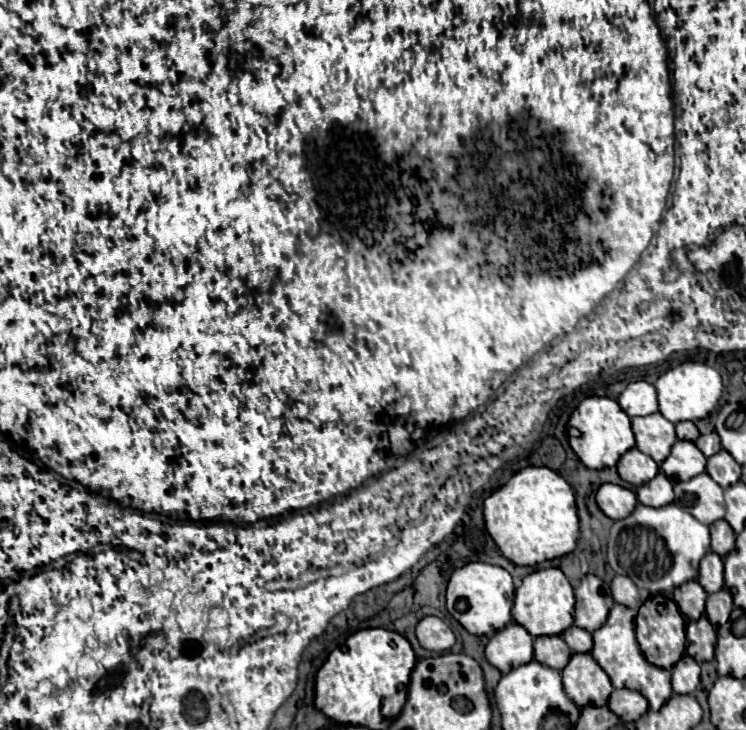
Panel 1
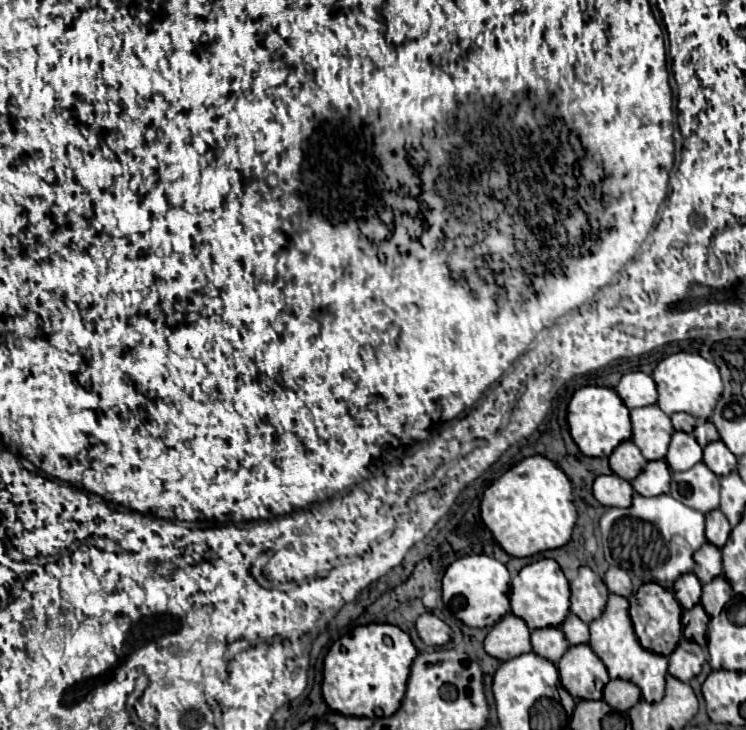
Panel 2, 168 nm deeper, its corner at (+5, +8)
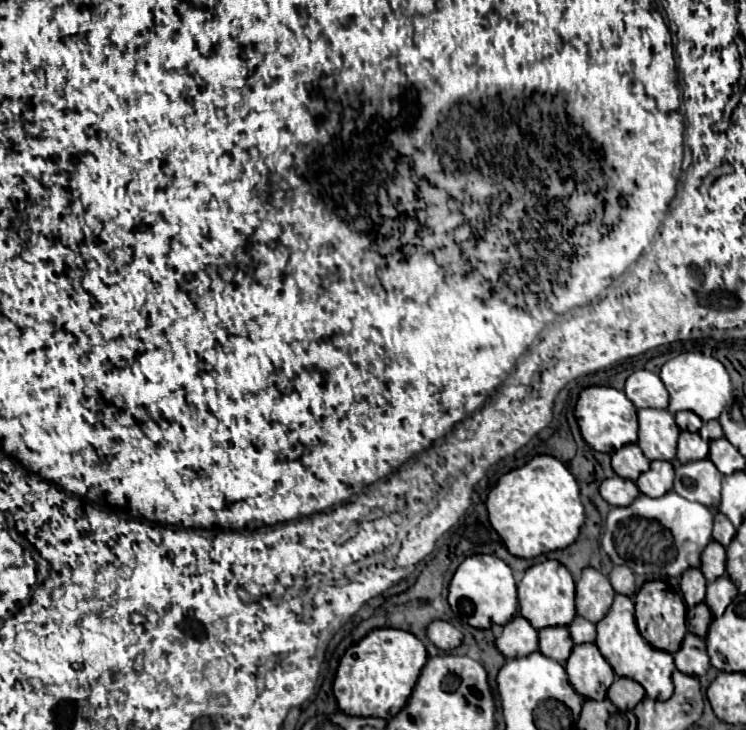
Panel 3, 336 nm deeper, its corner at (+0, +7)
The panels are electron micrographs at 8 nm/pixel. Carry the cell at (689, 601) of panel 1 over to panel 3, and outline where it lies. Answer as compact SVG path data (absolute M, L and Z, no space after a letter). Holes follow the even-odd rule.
M687 569L683 573L679 585L681 585L681 593L683 593L687 607L695 607L695 605L703 603L707 581L699 569Z

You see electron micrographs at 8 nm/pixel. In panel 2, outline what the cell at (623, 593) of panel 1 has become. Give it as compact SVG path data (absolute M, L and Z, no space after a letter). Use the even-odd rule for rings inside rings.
M608 568L606 576L604 576L604 582L608 586L608 590L612 594L620 594L624 598L632 596L632 582L630 582L630 576L622 570L622 568Z

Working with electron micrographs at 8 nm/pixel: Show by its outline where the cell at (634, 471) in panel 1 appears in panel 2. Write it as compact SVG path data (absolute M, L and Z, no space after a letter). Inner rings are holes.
M630 440L618 444L614 448L614 452L610 454L610 468L614 474L618 474L624 480L634 480L638 476L638 472L646 466L646 458L642 456L642 452L638 450L638 446Z

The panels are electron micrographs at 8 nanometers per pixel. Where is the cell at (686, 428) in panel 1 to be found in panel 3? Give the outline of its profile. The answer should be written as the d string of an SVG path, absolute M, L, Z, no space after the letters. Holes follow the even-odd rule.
M681 411L681 413L675 413L675 421L679 425L681 431L699 431L703 421L693 413L693 411Z

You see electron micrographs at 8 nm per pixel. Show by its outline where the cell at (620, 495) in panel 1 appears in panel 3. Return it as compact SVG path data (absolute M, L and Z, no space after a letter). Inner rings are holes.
M623 477L605 479L601 483L599 491L601 491L601 497L613 507L627 507L627 505L631 505L631 501L635 501L635 497L639 497L637 485Z

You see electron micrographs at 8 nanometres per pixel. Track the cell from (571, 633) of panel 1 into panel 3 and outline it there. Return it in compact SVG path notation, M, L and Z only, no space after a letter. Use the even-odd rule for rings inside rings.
M575 617L575 621L569 625L569 633L575 645L581 643L593 643L595 641L595 625L583 617Z

